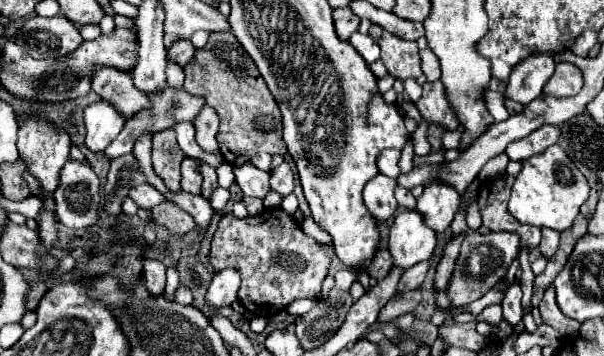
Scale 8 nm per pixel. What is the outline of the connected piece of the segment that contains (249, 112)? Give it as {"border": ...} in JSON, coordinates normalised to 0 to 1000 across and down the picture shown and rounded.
{"border":[[[382,87],[349,93],[343,126],[323,143],[323,160],[303,199],[310,261],[336,272],[339,289],[349,295],[366,329],[366,357],[359,374],[363,424],[379,463],[396,469],[389,475],[389,497],[399,537],[409,553],[435,559],[445,542],[445,480],[432,480],[409,452],[429,424],[445,435],[472,435],[475,413],[465,385],[465,312],[435,216],[429,211],[419,166],[409,154]]]}

